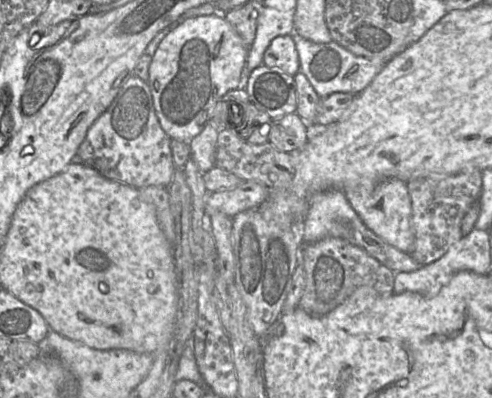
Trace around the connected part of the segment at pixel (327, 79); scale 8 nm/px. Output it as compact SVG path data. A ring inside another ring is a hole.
M296 33L292 36L299 55L300 71L308 78L320 98L336 92L361 93L387 63L372 62L357 56L334 40L329 43L315 43Z

